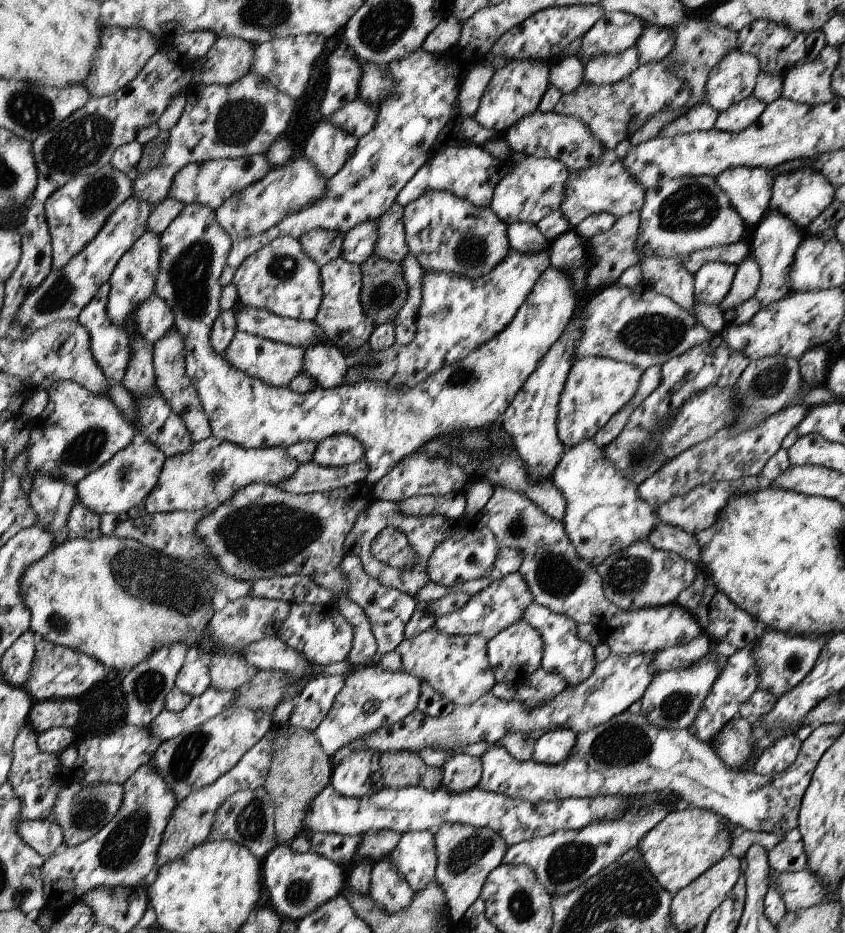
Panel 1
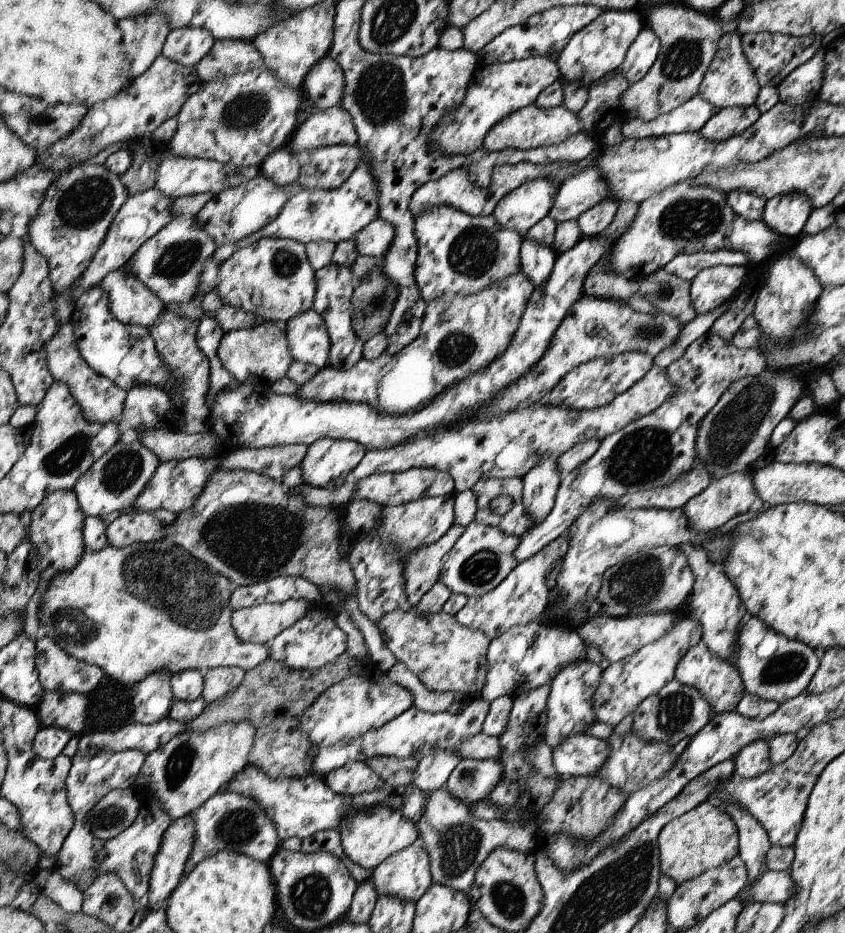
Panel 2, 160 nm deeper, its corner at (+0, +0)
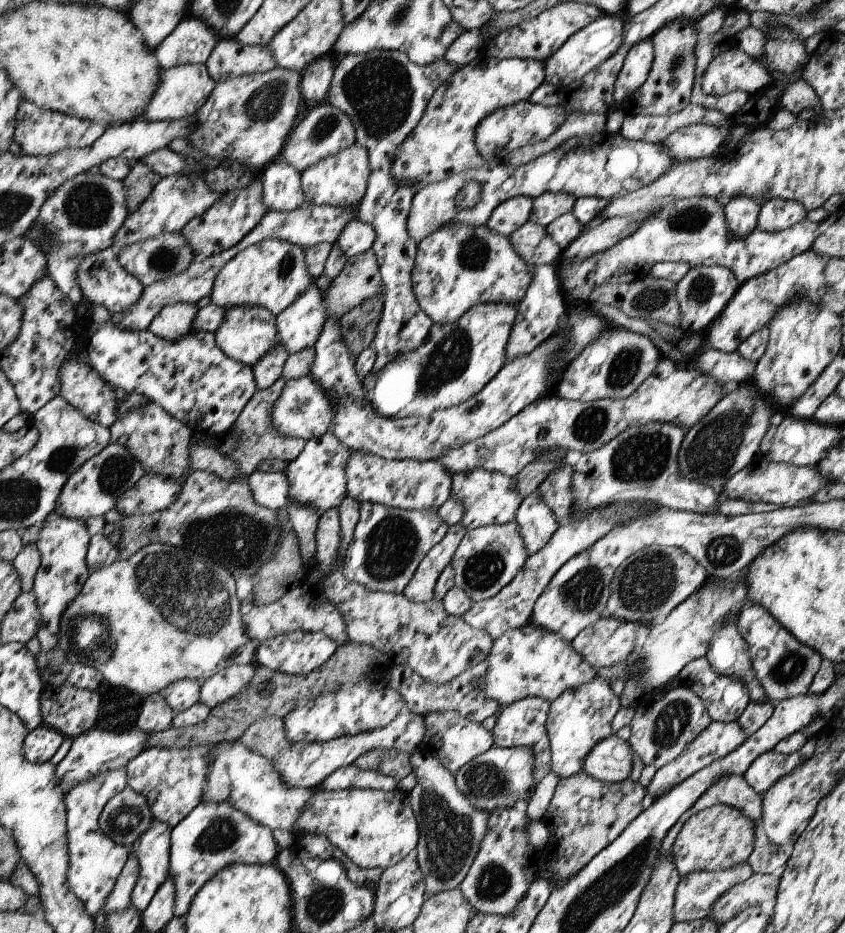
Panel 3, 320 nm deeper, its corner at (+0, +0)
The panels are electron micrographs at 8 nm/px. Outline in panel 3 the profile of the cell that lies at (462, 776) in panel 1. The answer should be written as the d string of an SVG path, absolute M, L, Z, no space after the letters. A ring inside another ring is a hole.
M494 744L486 752L463 764L455 774L455 781L473 806L480 810L491 813L496 809L524 807L536 787L533 750L526 747L497 747Z

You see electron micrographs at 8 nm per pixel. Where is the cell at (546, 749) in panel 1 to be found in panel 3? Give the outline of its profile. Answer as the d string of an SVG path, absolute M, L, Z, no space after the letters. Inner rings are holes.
M610 735L594 746L584 761L584 772L605 783L619 783L636 776L638 758L629 741Z

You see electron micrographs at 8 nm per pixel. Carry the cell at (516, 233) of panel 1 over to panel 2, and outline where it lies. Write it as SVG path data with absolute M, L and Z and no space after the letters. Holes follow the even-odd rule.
M524 238L521 246L521 271L531 280L534 289L550 278L557 254L552 246Z

